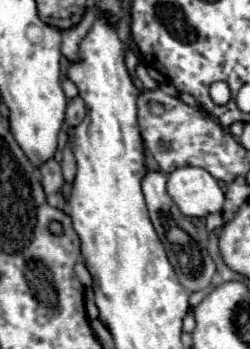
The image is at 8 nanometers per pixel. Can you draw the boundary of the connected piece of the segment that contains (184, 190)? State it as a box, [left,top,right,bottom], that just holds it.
[167,168,225,218]

